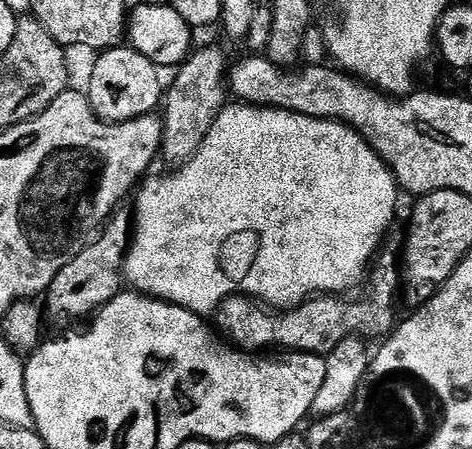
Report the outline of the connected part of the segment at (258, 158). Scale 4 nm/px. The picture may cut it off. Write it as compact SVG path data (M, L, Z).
M244 103L226 104L196 155L170 173L173 173L170 177L150 176L136 190L133 240L129 243L129 254L125 257L123 277L128 284L129 281L133 284L130 286L136 292L143 293L146 297L170 301L173 305L202 315L216 314L223 299L238 295L252 297L270 307L292 307L314 295L345 295L356 290L366 280L371 262L382 248L381 240L393 221L393 212L397 209L397 193L399 194L397 179L385 160L351 126L342 121L315 119L286 109L262 109L260 105Z

